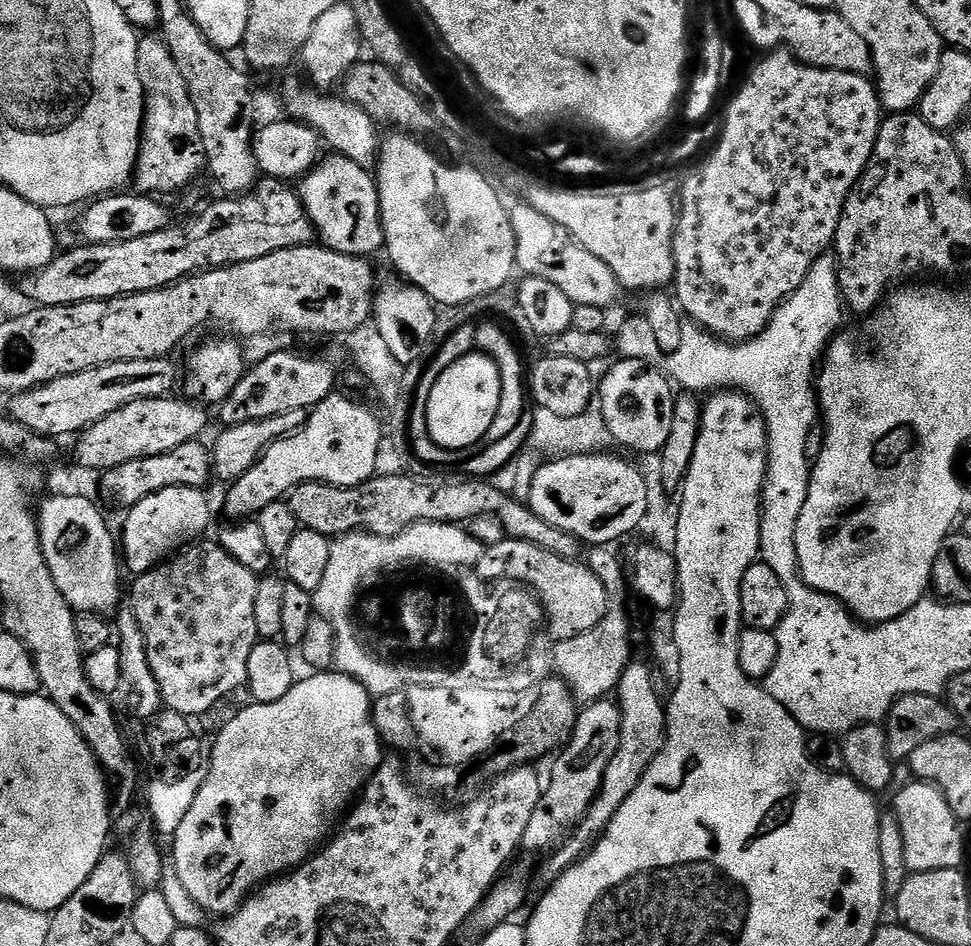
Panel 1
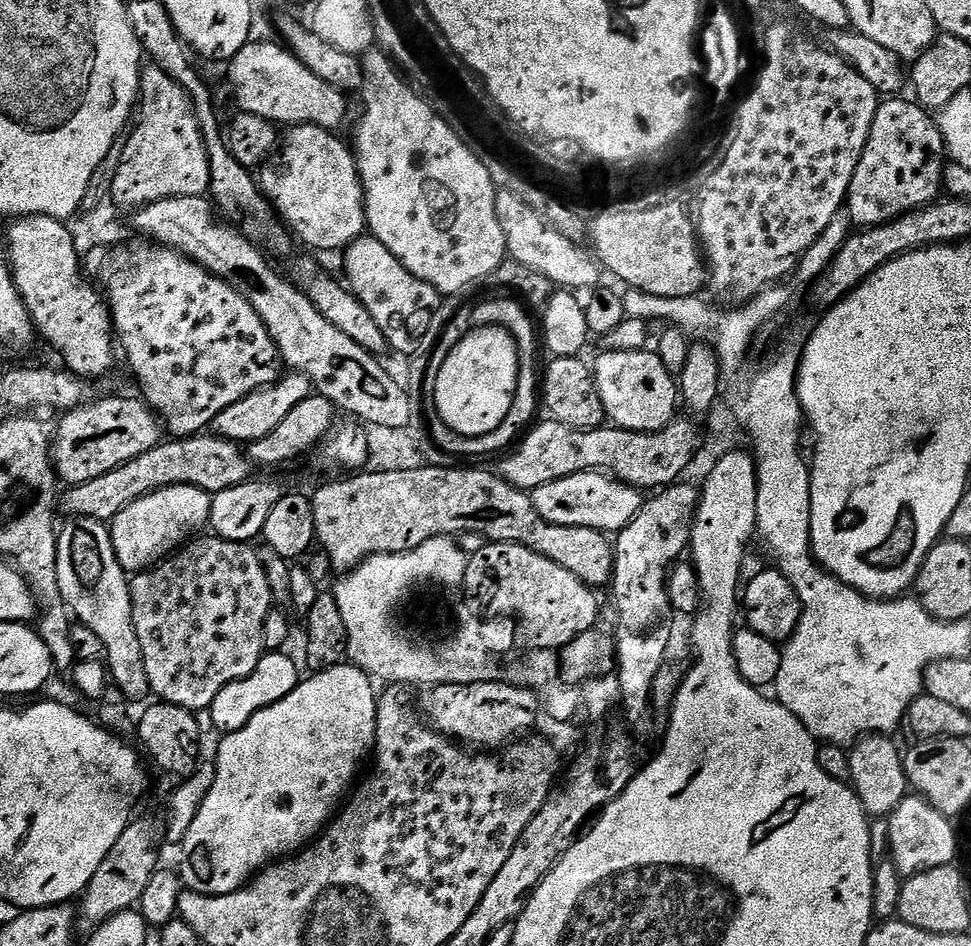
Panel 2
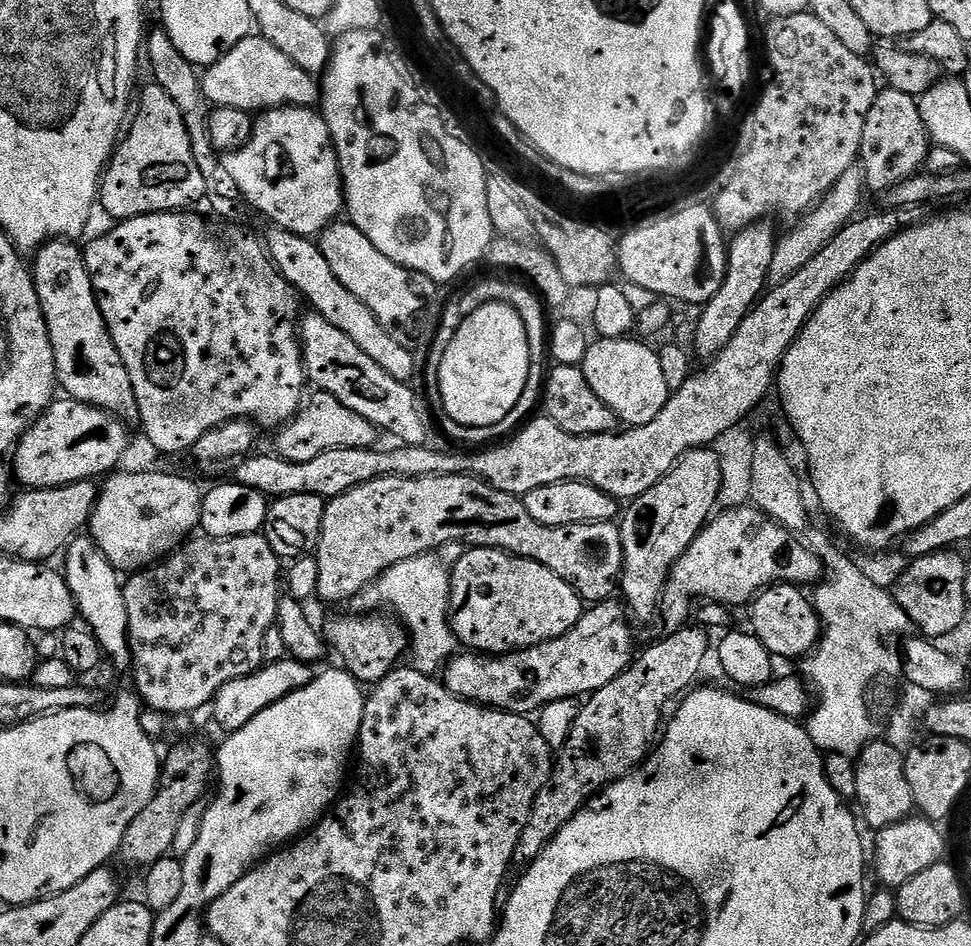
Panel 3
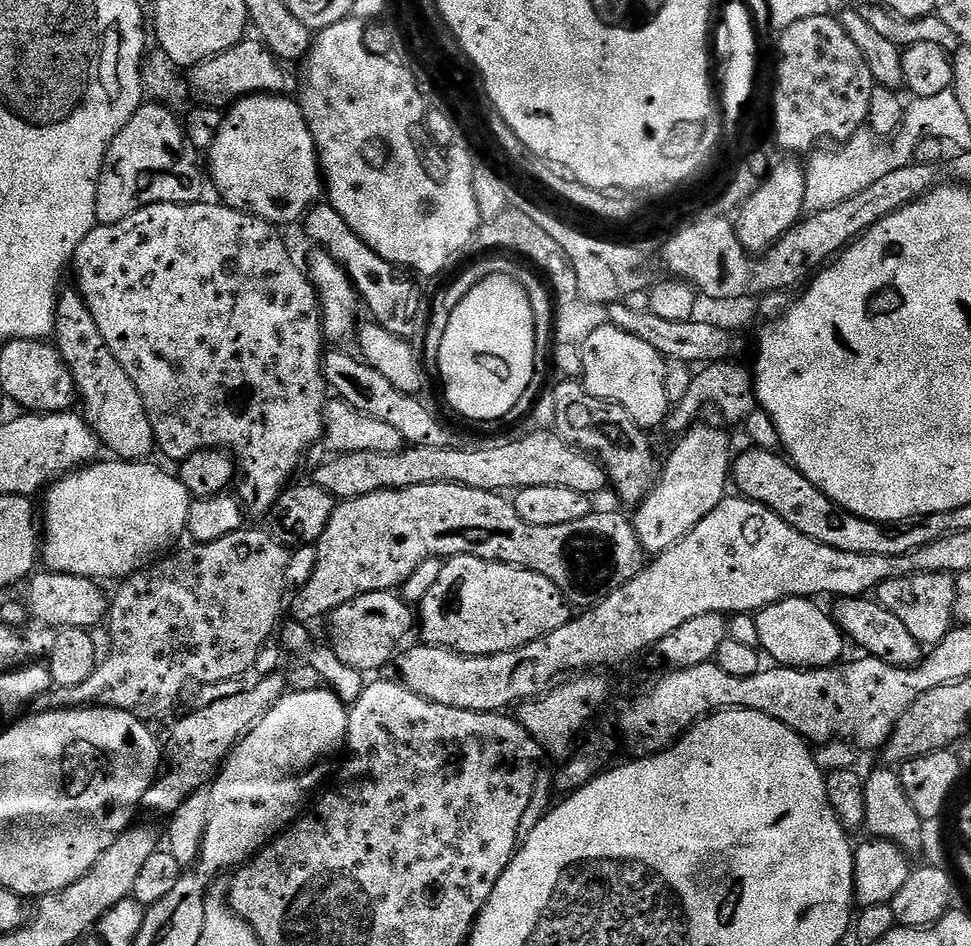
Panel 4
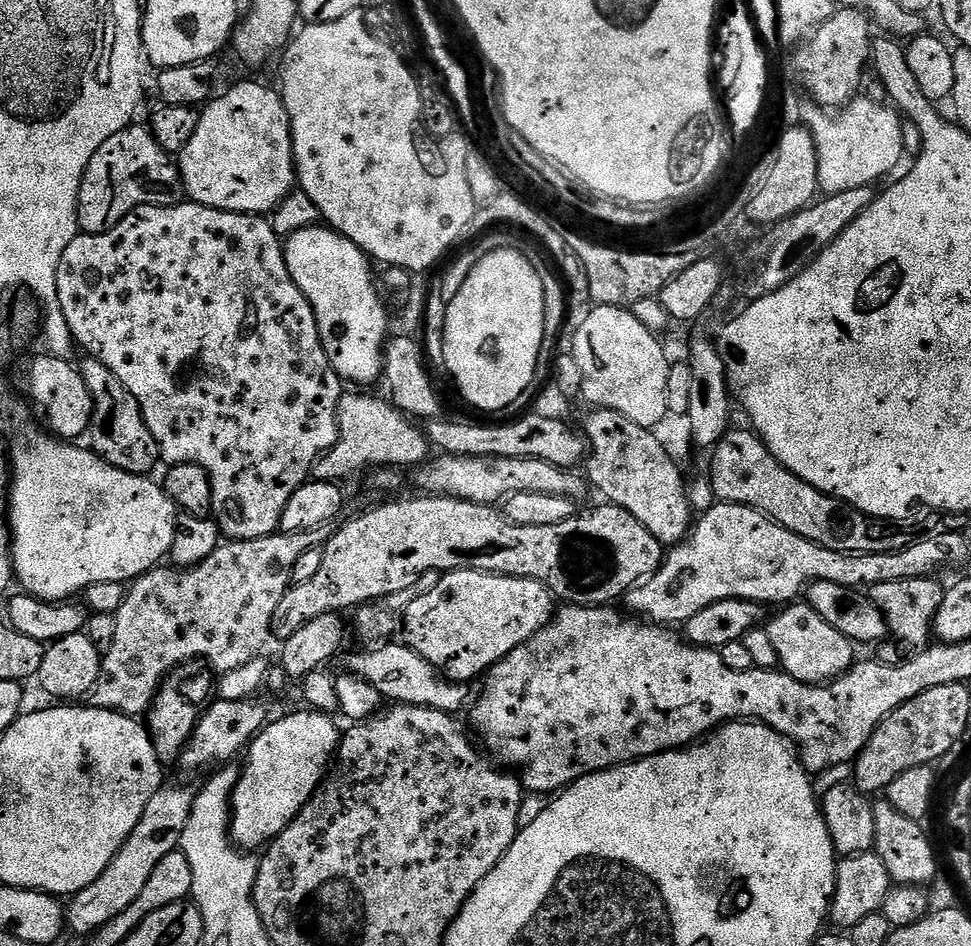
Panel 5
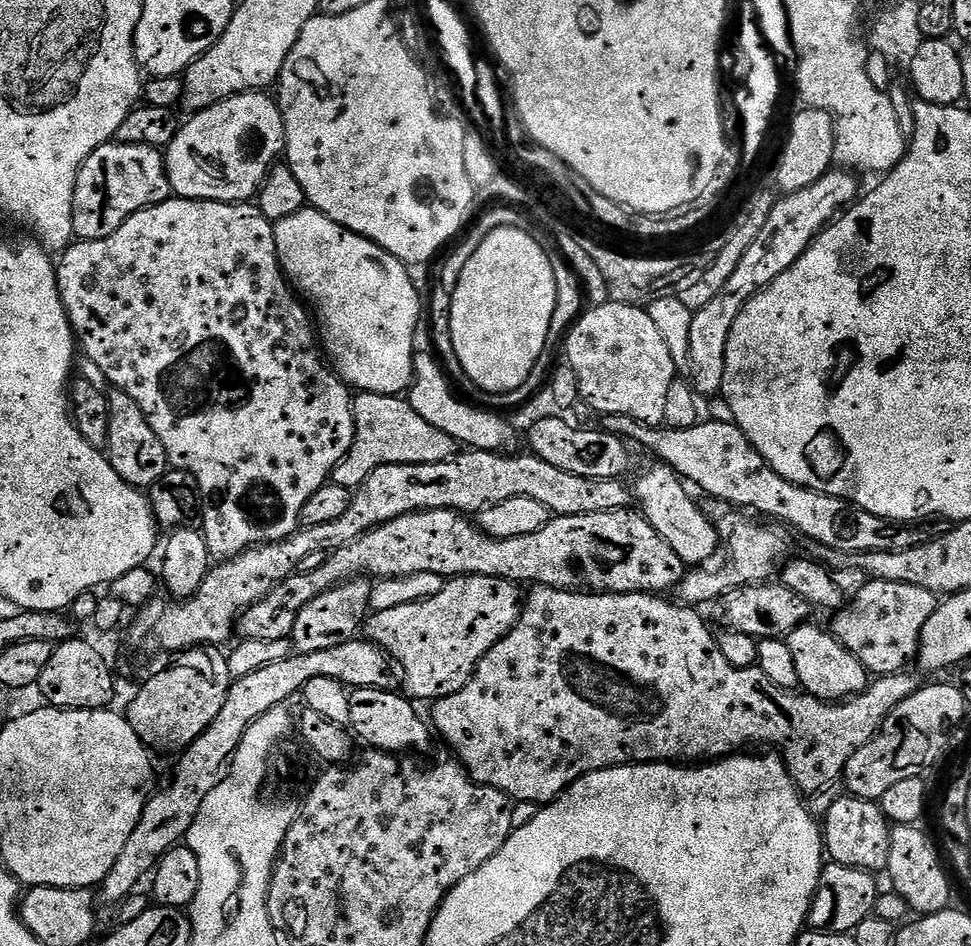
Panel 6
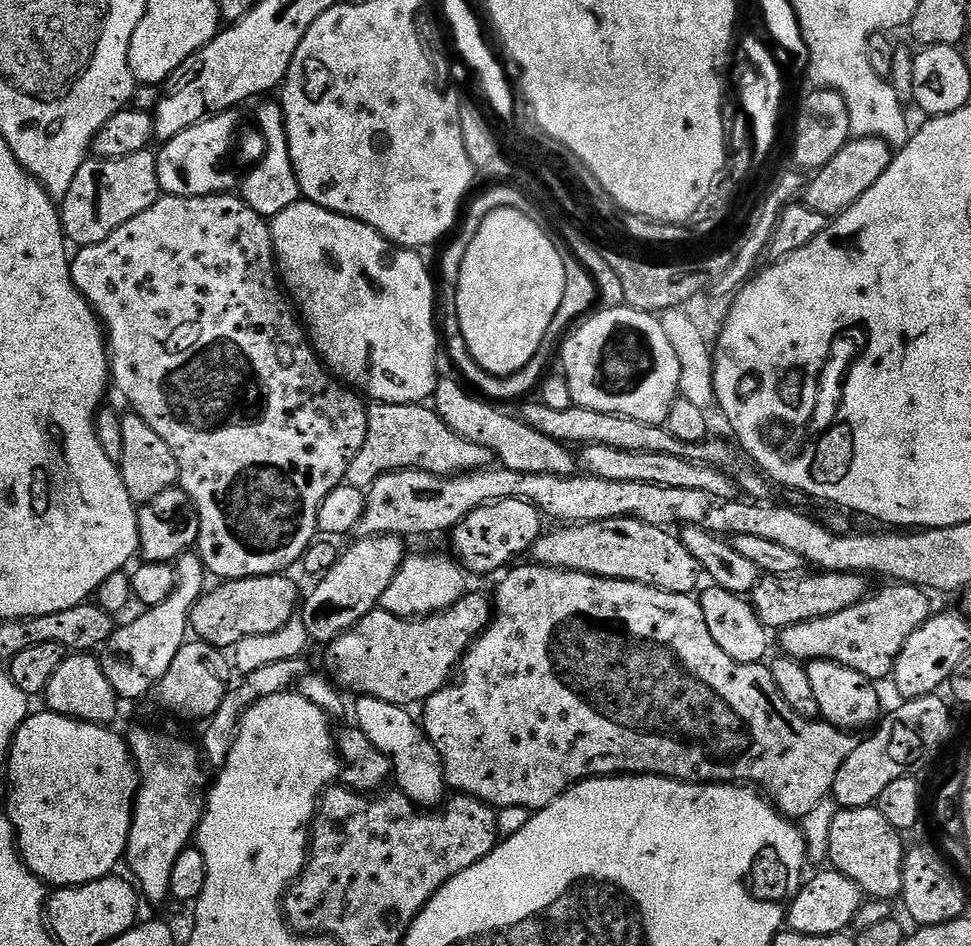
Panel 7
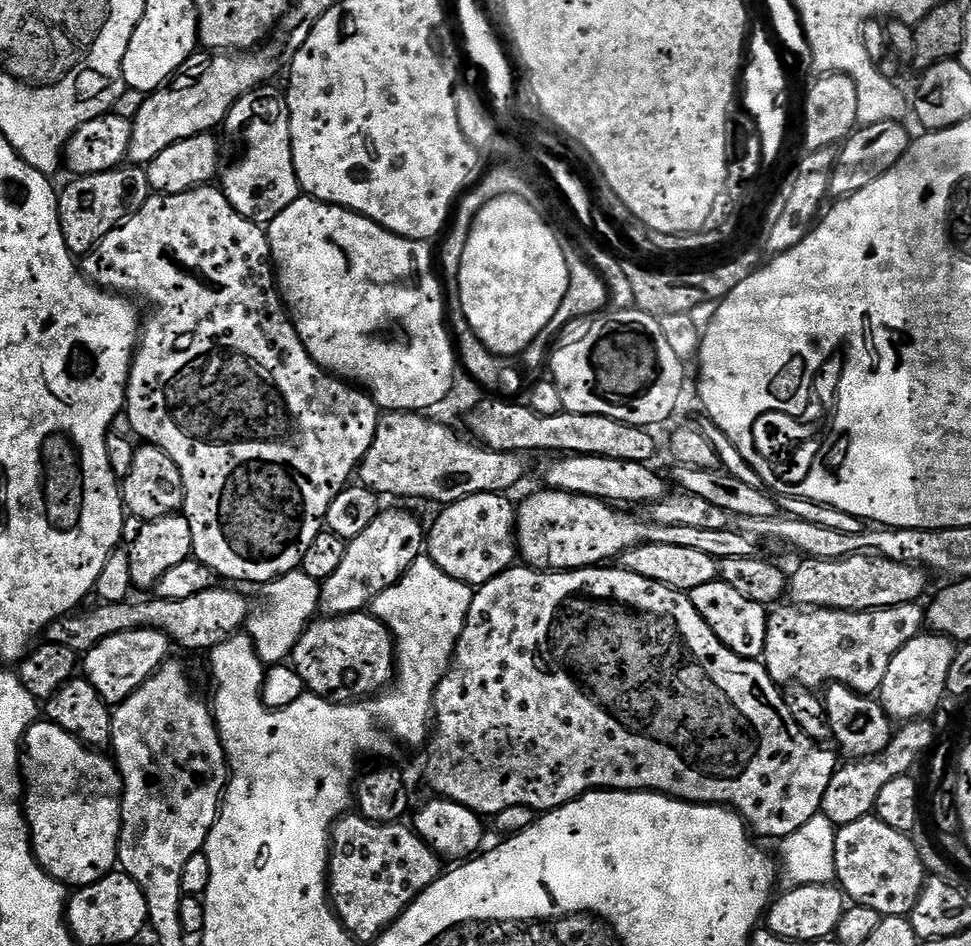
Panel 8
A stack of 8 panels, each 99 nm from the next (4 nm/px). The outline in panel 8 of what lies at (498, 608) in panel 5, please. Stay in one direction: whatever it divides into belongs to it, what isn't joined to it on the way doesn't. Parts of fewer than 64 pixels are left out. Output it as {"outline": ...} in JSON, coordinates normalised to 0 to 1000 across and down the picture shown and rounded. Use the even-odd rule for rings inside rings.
{"outline":[[[382,646],[361,647],[355,651],[334,651],[320,656],[301,687],[299,702],[311,717],[320,735],[331,736],[335,742],[356,744],[371,742],[394,733],[405,722],[408,714],[408,678],[404,668],[383,650]]]}

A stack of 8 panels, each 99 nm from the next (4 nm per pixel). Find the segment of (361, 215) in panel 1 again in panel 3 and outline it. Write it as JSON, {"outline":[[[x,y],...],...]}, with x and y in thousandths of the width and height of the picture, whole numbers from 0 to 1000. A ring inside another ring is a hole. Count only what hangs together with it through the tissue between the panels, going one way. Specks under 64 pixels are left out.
{"outline":[[[278,114],[275,118],[267,119],[263,124],[260,141],[257,146],[250,149],[242,159],[236,160],[234,164],[230,166],[229,177],[231,182],[237,186],[237,192],[241,192],[241,197],[247,203],[247,210],[252,217],[256,216],[264,224],[269,224],[274,232],[277,233],[276,237],[292,241],[295,244],[302,245],[305,248],[325,252],[330,246],[340,238],[347,236],[348,229],[346,228],[355,223],[354,219],[354,195],[350,190],[350,172],[346,167],[346,160],[342,153],[342,147],[340,146],[340,140],[336,133],[333,122],[329,117],[321,114]]]}

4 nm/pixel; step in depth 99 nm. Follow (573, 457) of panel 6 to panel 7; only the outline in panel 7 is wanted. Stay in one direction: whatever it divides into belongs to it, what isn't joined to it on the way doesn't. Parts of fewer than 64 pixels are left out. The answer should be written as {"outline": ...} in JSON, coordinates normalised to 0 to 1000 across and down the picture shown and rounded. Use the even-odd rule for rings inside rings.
{"outline":[[[600,470],[595,478],[595,490],[605,502],[624,505],[628,510],[665,510],[669,514],[686,514],[690,518],[727,518],[734,530],[759,527],[757,507],[721,486],[698,484],[694,480],[665,480],[649,476],[632,476],[632,471]]]}

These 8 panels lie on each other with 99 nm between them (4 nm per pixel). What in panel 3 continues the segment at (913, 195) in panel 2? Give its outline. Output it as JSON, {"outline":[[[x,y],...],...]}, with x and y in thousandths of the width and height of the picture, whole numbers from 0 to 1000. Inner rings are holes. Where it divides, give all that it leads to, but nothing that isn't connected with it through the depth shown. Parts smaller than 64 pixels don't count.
{"outline":[[[907,92],[900,104],[900,112],[896,112],[896,121],[892,121],[892,133],[888,137],[885,172],[893,202],[909,205],[922,195],[944,185],[953,177],[957,158],[958,145],[950,129],[944,103]]]}

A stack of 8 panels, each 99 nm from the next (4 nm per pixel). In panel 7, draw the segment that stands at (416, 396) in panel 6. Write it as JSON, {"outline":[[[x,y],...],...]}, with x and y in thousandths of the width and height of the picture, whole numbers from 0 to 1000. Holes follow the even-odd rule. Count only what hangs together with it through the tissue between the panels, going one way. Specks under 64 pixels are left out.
{"outline":[[[454,401],[450,405],[447,420],[449,437],[455,446],[459,446],[459,450],[463,450],[463,455],[468,455],[468,459],[484,467],[492,467],[492,471],[501,471],[501,476],[505,476],[508,483],[525,497],[533,497],[538,501],[594,502],[594,483],[590,479],[588,482],[585,479],[588,477],[582,470],[571,463],[562,463],[562,459],[550,455],[535,439],[522,440],[514,436],[510,426],[487,416],[473,401],[470,402]]]}

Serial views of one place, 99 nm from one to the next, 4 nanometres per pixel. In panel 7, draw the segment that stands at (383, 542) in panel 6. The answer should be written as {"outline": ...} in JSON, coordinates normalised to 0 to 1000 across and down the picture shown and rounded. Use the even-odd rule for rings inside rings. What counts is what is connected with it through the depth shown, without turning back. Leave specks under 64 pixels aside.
{"outline":[[[648,545],[596,556],[577,556],[574,562],[557,566],[546,588],[553,596],[579,600],[583,605],[602,605],[629,613],[648,613],[690,628],[713,628],[722,621],[721,595],[706,581],[699,566],[688,558],[669,556]],[[285,607],[282,609],[258,609],[248,613],[233,613],[223,616],[223,622],[211,625],[206,635],[198,642],[196,648],[196,668],[203,678],[214,680],[228,687],[242,686],[243,682],[253,674],[264,674],[267,671],[278,671],[289,666],[306,650],[311,638],[311,626],[300,613],[300,608]]]}

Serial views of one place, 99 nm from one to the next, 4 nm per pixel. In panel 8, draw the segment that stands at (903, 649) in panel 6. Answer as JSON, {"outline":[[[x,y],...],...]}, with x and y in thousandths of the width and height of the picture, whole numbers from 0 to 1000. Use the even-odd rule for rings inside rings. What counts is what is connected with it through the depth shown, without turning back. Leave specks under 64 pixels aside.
{"outline":[[[946,637],[902,643],[898,647],[811,642],[800,642],[800,647],[792,650],[785,701],[797,722],[824,723],[837,729],[862,722],[881,732],[905,733],[921,691],[949,671],[954,660],[954,647]]]}

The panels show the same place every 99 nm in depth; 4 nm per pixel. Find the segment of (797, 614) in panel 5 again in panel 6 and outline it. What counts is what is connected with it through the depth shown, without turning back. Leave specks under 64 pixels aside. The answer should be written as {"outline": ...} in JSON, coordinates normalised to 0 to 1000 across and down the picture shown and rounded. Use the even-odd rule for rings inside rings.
{"outline":[[[829,658],[817,668],[812,669],[809,675],[814,683],[814,691],[818,691],[818,704],[822,704],[824,727],[833,736],[841,736],[850,742],[868,742],[881,738],[891,732],[896,722],[896,712],[871,687],[856,667],[843,664],[837,658]]]}

